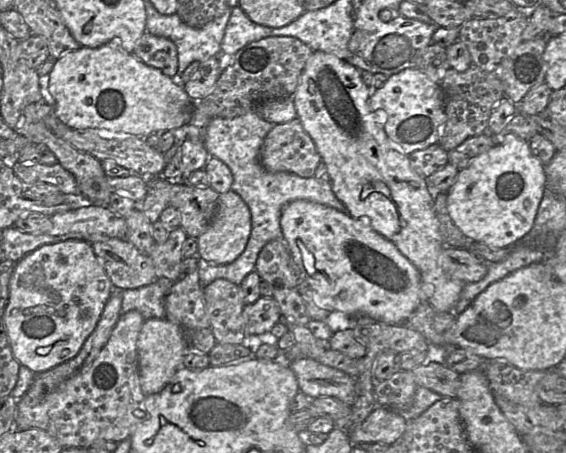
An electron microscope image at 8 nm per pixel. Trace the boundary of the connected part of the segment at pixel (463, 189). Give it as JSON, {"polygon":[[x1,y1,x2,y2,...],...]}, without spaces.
{"polygon":[[509,135,504,142,495,144,459,170,455,182,447,191,447,210,452,222,471,240,490,248,513,247,532,228,544,190,544,165,532,154,528,141]]}

